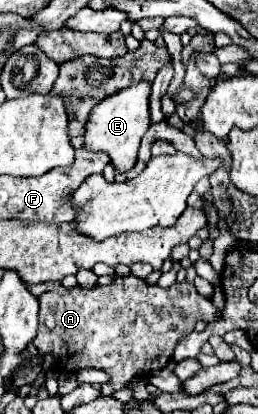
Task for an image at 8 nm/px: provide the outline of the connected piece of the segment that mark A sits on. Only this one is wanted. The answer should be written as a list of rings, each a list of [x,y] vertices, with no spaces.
[[[137,276],[117,278],[109,286],[71,290],[59,286],[39,298],[39,332],[33,340],[39,354],[53,354],[61,360],[63,372],[75,374],[81,368],[105,370],[115,390],[125,388],[133,378],[149,378],[171,360],[175,344],[193,332],[195,322],[211,322],[217,310],[201,296],[193,284],[173,284],[171,288],[149,286]]]

